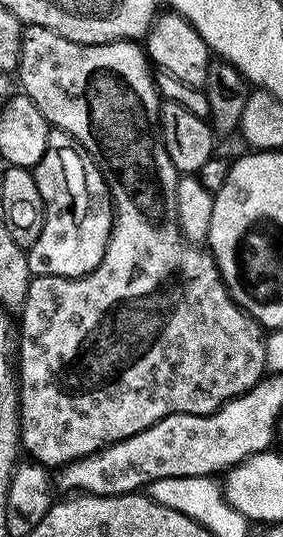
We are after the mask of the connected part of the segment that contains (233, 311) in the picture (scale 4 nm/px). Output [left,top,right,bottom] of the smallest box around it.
[18,25,266,469]

